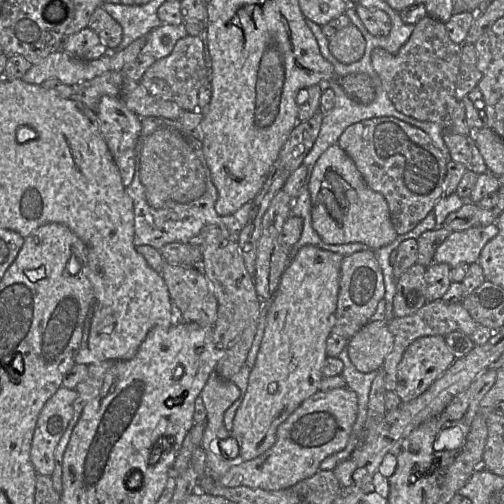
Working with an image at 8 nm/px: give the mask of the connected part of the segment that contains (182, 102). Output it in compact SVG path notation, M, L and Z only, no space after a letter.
M187 35L179 39L172 52L155 62L145 71L143 77L161 78L171 87L173 100L186 111L196 111L198 107L198 93L205 81L210 78L210 71L206 65L204 45L200 36Z

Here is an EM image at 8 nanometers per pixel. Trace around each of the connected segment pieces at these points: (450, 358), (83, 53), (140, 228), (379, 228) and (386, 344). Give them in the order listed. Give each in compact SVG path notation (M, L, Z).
M444 337L416 339L397 367L396 394L403 403L414 400L428 390L455 359Z
M86 27L73 33L62 44L62 49L79 59L97 59L109 50L98 34Z
M178 119L174 120L174 125L172 126L161 126L160 128L154 130L147 137L139 135L136 146L135 146L135 173L132 180L132 183L126 187L126 193L132 198L133 206L134 206L134 239L133 243L135 246L139 245L149 245L158 250L160 250L164 245L173 242L195 242L203 229L206 226L214 225L218 226L223 231L226 231L230 236L236 237L238 233L246 226L249 221L250 212L252 209L252 202L245 203L240 209L238 209L235 213L228 216L220 216L217 214L215 210L215 203L218 198L218 191L215 185L212 182L210 169L205 160L203 151L202 151L202 142L187 132L185 132L182 128L182 125L178 121Z
M338 143L330 146L317 160L308 190L312 227L323 242L333 245L357 242L375 251L397 238L387 201L366 185L354 162Z
M387 321L368 322L348 340L346 349L353 366L361 373L379 371L394 344Z

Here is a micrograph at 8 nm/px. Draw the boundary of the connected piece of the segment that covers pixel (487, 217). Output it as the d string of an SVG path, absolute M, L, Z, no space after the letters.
M465 201L459 210L446 217L443 227L451 231L482 227L496 222L498 216L495 214L495 207L486 209L476 203Z

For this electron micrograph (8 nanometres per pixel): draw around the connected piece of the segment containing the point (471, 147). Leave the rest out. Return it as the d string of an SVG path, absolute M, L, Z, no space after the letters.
M444 130L443 140L448 147L451 160L463 164L467 170L478 175L486 173L488 168L476 146L473 135L459 135Z

